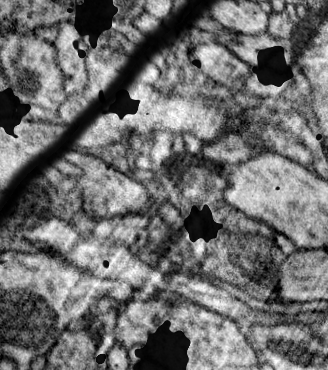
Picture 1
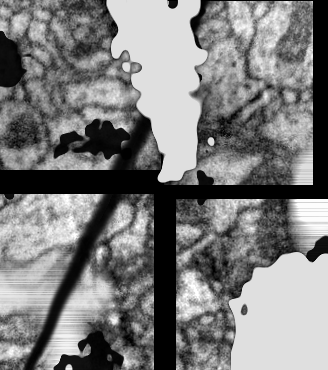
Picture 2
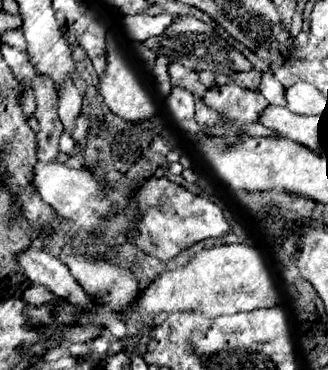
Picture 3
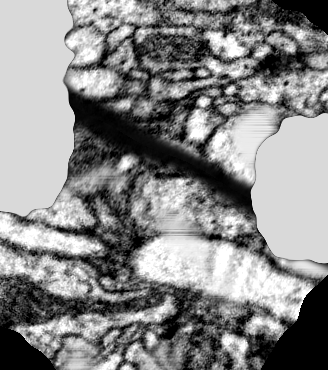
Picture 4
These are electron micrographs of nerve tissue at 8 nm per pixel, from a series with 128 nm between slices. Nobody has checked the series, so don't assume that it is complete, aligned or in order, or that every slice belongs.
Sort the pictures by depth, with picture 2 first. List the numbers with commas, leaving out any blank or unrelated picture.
2, 1, 4, 3

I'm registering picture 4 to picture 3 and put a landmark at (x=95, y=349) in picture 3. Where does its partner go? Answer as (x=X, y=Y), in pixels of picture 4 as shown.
(x=147, y=359)

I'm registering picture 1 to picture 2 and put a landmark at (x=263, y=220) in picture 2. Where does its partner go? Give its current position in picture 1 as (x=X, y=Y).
(x=45, y=192)

